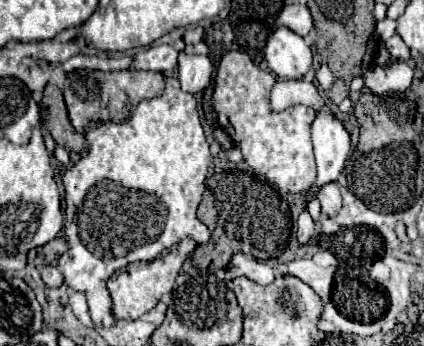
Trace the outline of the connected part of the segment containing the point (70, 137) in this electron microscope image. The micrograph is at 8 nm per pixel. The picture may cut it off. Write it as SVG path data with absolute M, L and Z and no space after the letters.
M48 84L44 88L40 110L42 110L42 124L52 134L56 144L60 144L66 150L76 150L76 152L84 152L88 148L88 144L80 140L80 136L76 134L76 130L72 128L68 120L66 106L62 100L62 90L58 86Z

